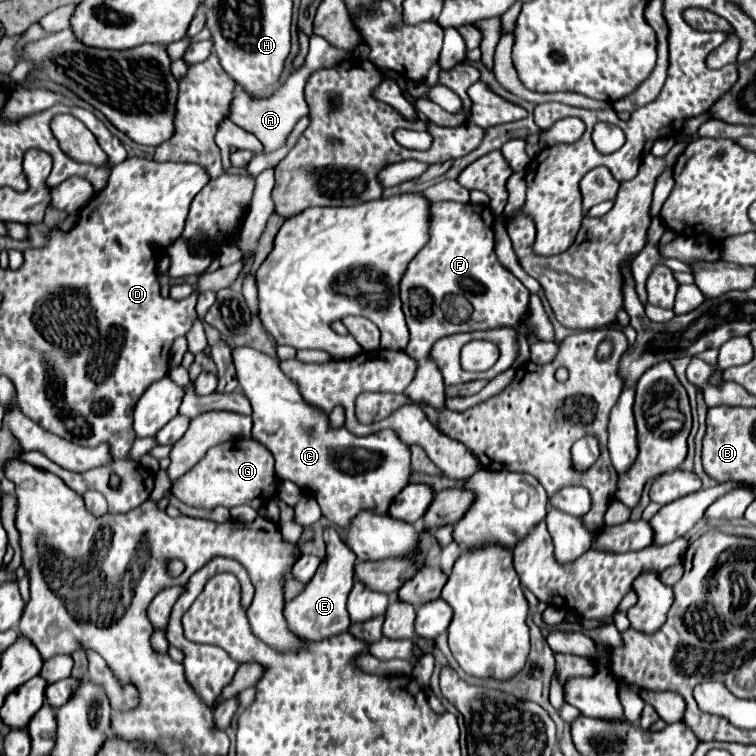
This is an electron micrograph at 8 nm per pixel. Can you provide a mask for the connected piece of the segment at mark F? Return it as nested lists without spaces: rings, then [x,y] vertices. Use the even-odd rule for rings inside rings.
[[[435,202],[431,206],[431,240],[427,246],[411,260],[407,266],[407,272],[401,280],[401,302],[403,312],[407,318],[407,326],[411,332],[411,340],[407,346],[407,356],[411,356],[415,362],[423,364],[429,360],[429,348],[445,336],[457,334],[457,332],[473,332],[473,330],[489,330],[489,328],[519,328],[519,324],[527,322],[529,312],[529,292],[507,272],[499,260],[495,260],[493,252],[493,222],[495,216],[487,206],[481,204],[459,204],[459,202]],[[463,296],[471,304],[471,312],[467,316],[459,316],[459,310],[447,308],[443,310],[445,298],[457,298]],[[457,312],[455,318],[449,314]]]

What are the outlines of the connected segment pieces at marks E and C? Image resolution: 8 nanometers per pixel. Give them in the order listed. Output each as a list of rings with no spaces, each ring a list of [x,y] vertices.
[[[335,528],[325,530],[325,544],[327,544],[327,556],[323,558],[317,576],[305,584],[305,590],[295,600],[285,604],[285,620],[289,624],[289,630],[293,630],[293,634],[301,636],[303,640],[319,640],[335,636],[339,632],[345,632],[351,624],[347,612],[347,596],[353,586],[355,554],[339,538]]]
[[[235,348],[233,360],[237,368],[239,386],[253,406],[253,438],[265,444],[275,456],[275,470],[281,480],[291,480],[303,492],[311,490],[311,496],[321,506],[321,514],[337,528],[345,530],[349,522],[361,511],[371,510],[379,515],[387,514],[393,498],[409,484],[411,474],[411,452],[409,446],[399,438],[395,430],[379,430],[369,436],[355,436],[345,426],[331,428],[327,414],[319,408],[307,404],[299,392],[297,382],[283,376],[279,368],[279,360],[265,356],[253,348]]]

